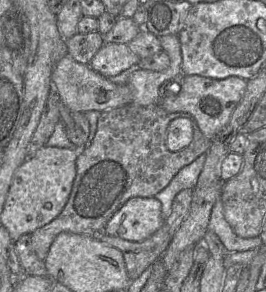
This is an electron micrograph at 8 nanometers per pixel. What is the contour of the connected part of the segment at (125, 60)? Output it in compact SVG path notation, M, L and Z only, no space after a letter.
M103 44L89 63L91 69L109 78L116 76L132 66L137 66L140 58L128 48L127 44Z

